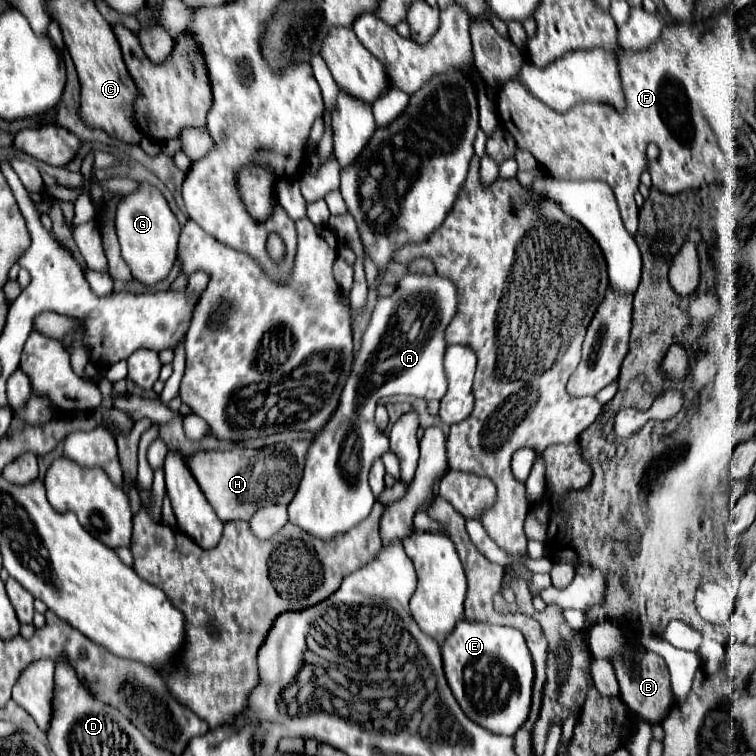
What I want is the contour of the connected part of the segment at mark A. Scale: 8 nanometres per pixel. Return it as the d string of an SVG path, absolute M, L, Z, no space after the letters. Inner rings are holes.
M407 273L399 279L399 285L391 297L381 297L377 301L371 321L363 333L361 349L355 355L351 375L343 387L339 405L333 411L331 419L325 423L325 427L315 435L315 439L309 445L303 479L299 483L293 501L289 503L291 523L299 525L307 533L313 533L315 537L333 539L337 533L347 533L349 529L353 529L359 521L363 521L371 513L375 497L367 485L367 475L373 461L381 457L385 451L389 451L387 435L383 435L373 421L377 401L401 393L425 401L443 397L447 389L447 377L443 369L443 355L447 349L445 329L449 327L455 313L457 313L457 287L453 285L451 279L441 277L437 273L435 275Z

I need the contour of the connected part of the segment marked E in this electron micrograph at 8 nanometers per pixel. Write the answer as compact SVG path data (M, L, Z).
M461 619L445 637L441 653L445 677L465 715L491 733L515 735L529 717L535 679L533 659L523 633L515 627Z

